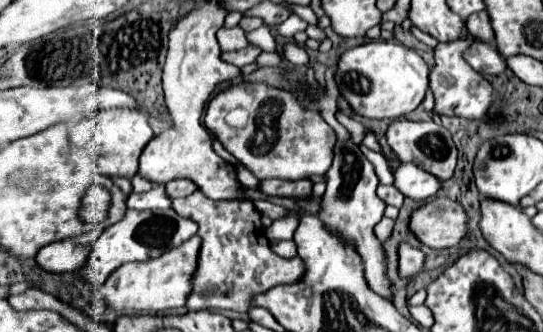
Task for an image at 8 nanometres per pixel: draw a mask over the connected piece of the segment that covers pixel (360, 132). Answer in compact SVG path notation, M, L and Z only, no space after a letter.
M337 111L337 115L335 115L335 117L337 117L337 121L339 121L339 123L341 123L341 125L343 125L343 127L345 127L349 133L351 133L351 139L353 139L353 141L359 145L367 129L365 129L365 127L363 127L359 121L355 121L355 119L351 119L349 115L345 115L343 111Z

